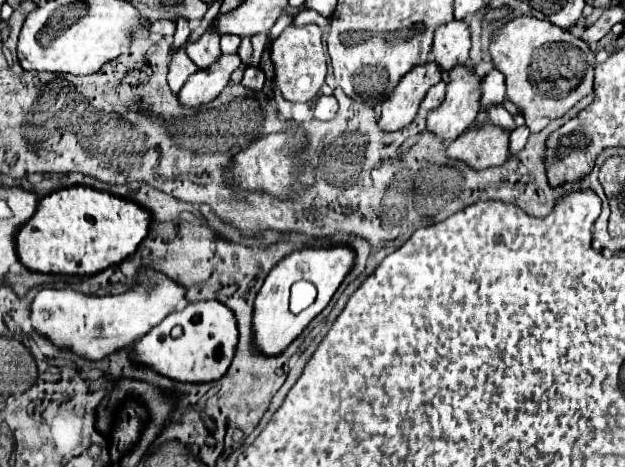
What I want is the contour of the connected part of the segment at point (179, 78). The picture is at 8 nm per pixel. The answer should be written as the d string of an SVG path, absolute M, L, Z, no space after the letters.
M185 44L179 46L179 48L175 48L175 50L171 52L169 78L167 78L171 90L173 90L173 92L179 92L181 86L185 84L185 78L187 78L189 74L193 74L195 70L197 70L197 66L195 66L195 62L187 56L187 52L185 52Z

